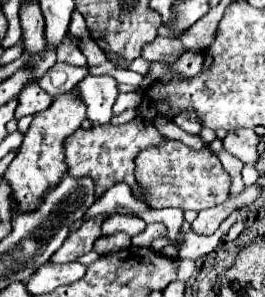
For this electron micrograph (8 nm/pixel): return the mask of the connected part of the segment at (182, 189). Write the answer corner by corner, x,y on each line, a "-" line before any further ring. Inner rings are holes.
167,141
159,147
151,147
139,153
139,159
135,163
137,163
135,169
137,181
147,191
143,201
153,209
179,207
183,211
185,209
203,211
223,203
229,195
231,179
223,169
221,161
209,149
193,151
185,147
181,141

